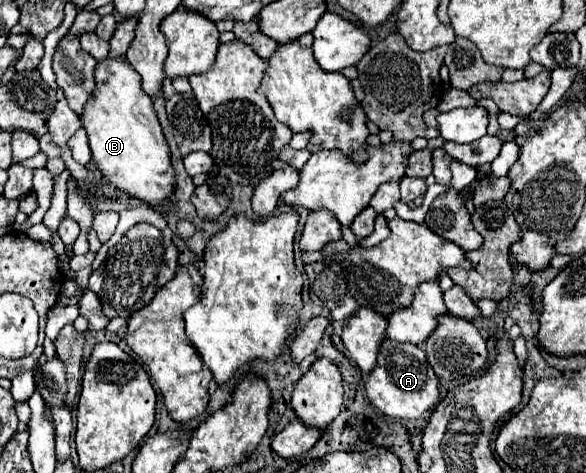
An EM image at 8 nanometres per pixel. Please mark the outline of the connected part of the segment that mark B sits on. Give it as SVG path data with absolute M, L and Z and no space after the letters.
M106 57L96 65L96 93L94 99L86 105L82 125L88 133L90 149L92 149L92 161L96 163L98 171L104 179L108 179L116 189L144 201L150 209L166 215L170 209L170 201L176 191L176 171L170 159L170 147L164 139L160 121L156 117L152 97L144 93L140 85L140 75L134 71L134 67L126 59L110 59Z

